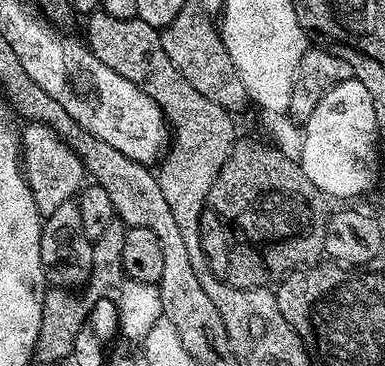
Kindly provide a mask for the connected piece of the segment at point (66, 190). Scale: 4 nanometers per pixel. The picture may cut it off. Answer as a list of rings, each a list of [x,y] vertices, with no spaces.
[[[30,122],[25,127],[26,129],[21,129],[20,132],[22,172],[32,190],[38,211],[49,214],[52,210],[64,206],[64,202],[75,199],[82,191],[87,179],[86,167],[77,154],[48,126]]]

